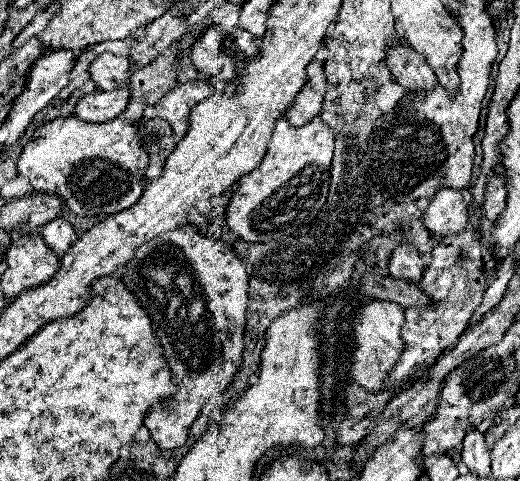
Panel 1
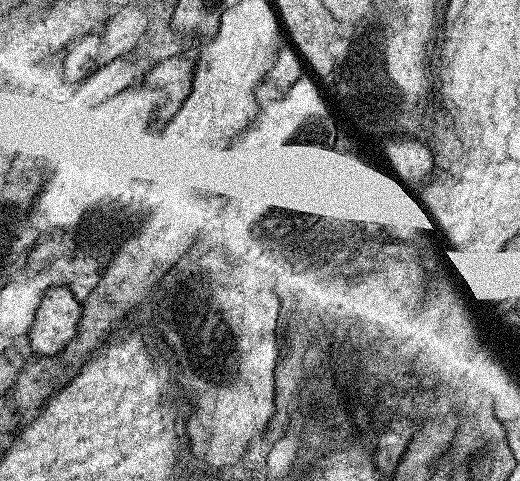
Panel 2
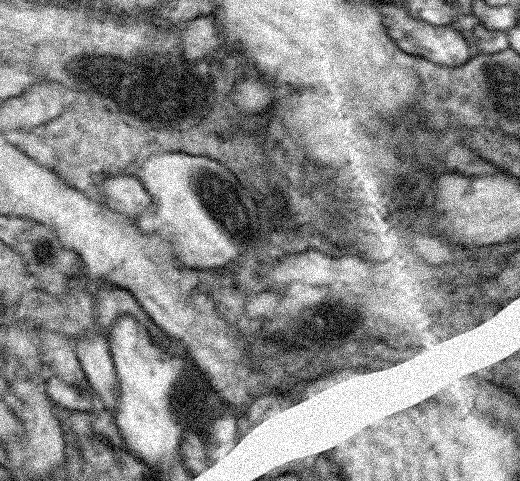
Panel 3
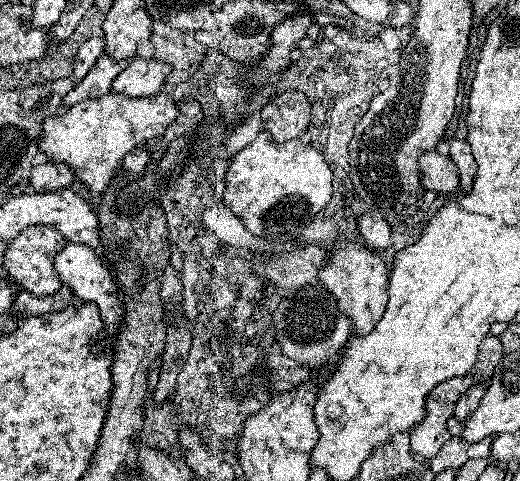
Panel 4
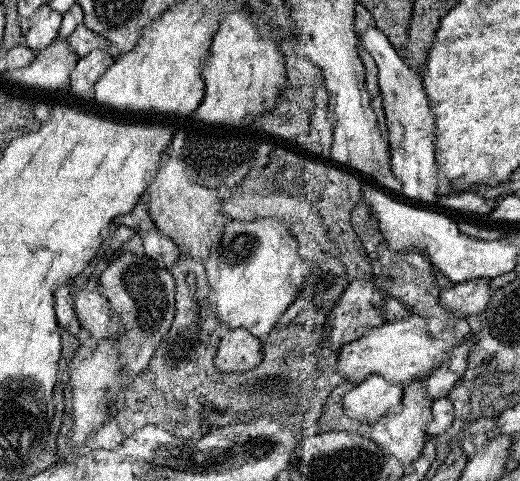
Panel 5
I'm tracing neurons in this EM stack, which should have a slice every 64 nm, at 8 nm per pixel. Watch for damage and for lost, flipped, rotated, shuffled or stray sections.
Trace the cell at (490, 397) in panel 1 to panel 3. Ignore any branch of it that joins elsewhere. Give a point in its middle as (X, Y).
(444, 45)

